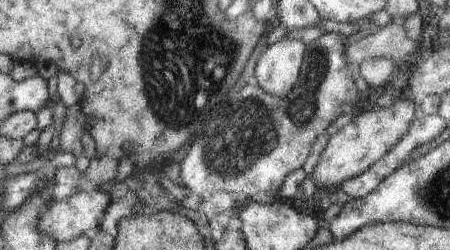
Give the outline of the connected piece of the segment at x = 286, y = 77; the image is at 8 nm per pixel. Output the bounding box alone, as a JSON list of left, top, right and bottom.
[254,36,305,97]

